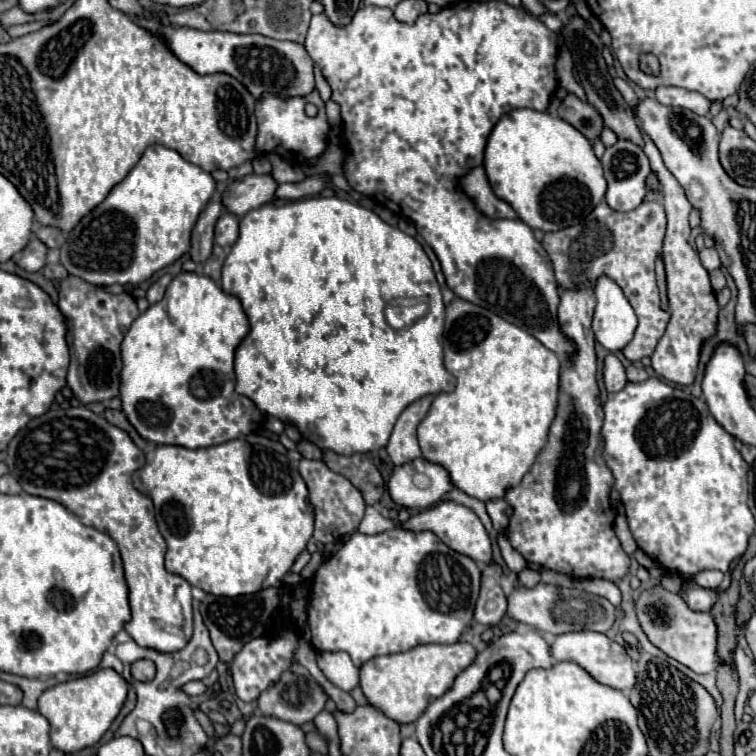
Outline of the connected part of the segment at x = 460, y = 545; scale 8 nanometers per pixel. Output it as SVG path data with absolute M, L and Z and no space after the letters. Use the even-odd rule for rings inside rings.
M443 500L441 504L411 516L407 522L397 522L395 526L403 528L403 530L411 530L411 532L431 530L431 532L435 532L439 536L439 540L443 544L451 546L455 552L465 554L465 556L473 558L475 562L483 562L483 564L487 564L491 560L491 540L489 540L489 536L487 536L487 532L483 528L481 520L477 518L477 514L473 510L469 510L467 506L457 504L453 500Z

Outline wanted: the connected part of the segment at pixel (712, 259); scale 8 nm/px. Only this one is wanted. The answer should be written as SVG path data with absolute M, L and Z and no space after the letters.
M705 248L705 250L701 250L701 252L699 252L699 256L701 256L703 266L705 266L709 272L711 272L711 270L715 270L715 268L721 268L719 254L717 254L717 250L715 250L715 248Z

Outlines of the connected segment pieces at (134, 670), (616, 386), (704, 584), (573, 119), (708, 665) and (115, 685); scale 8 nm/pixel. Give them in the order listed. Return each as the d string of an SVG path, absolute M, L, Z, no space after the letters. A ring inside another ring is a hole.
M139 660L131 664L131 676L139 682L147 682L155 678L155 664L151 660Z
M609 354L605 358L605 370L603 370L603 382L607 392L619 392L627 384L627 374L623 364L615 354Z
M705 570L693 576L695 584L699 584L701 588L711 588L711 590L715 590L721 580L723 580L723 572L717 572L717 570Z
M569 94L561 106L557 108L559 116L569 122L571 126L575 126L583 136L587 136L589 140L597 138L603 130L603 118L601 114L587 102L581 102L575 94Z
M655 586L651 590L641 592L639 600L635 602L637 608L637 618L651 640L659 650L663 650L669 658L675 658L677 662L685 664L697 674L709 674L715 672L717 668L717 628L709 612L693 612L685 600L675 594L665 590L663 586Z
M99 668L87 676L47 688L39 698L39 712L51 724L51 744L63 752L93 746L111 726L127 698L127 680L113 668Z

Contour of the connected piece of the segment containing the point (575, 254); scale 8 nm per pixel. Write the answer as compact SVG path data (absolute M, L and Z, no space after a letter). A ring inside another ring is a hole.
M601 202L583 224L569 226L557 232L547 232L543 238L543 248L551 258L555 278L561 290L577 290L579 284L595 284L599 276L609 276L619 284L625 298L631 302L639 326L635 338L623 348L625 358L631 362L651 356L659 338L669 322L669 312L659 304L659 290L655 284L655 262L661 254L661 244L665 236L665 210L659 202L643 202L631 212L617 212Z

